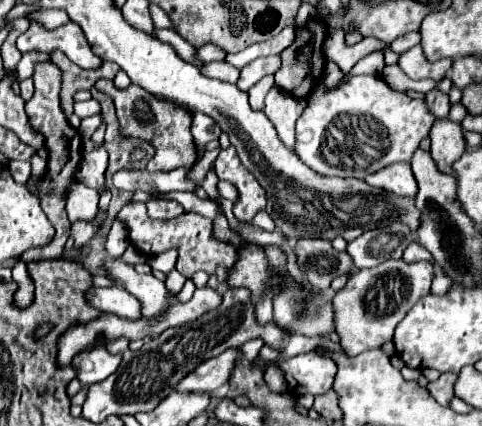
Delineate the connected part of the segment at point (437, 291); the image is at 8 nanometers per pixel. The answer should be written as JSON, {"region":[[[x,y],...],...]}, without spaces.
{"region":[[[439,271],[439,273],[435,275],[435,279],[433,279],[431,293],[433,293],[433,295],[445,295],[445,293],[451,289],[451,285],[453,285],[453,281]]]}

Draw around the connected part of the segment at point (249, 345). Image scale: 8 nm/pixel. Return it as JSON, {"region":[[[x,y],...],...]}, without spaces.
{"region":[[[255,339],[255,341],[247,341],[241,349],[243,349],[243,355],[245,355],[245,359],[247,361],[253,361],[257,355],[259,355],[259,351],[261,351],[261,347],[265,345],[265,343],[261,343],[263,339]]]}

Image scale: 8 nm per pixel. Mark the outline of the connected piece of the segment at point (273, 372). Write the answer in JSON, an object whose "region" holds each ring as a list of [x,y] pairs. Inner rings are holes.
{"region":[[[271,367],[271,369],[265,371],[265,383],[267,383],[269,389],[275,391],[275,393],[279,393],[279,391],[283,391],[283,389],[287,387],[287,385],[285,385],[285,379],[283,379],[283,373],[279,373],[277,367]]]}

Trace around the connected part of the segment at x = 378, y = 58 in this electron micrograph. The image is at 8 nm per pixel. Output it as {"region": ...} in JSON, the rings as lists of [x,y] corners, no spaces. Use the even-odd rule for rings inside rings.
{"region":[[[375,51],[371,55],[367,55],[365,59],[361,59],[353,69],[351,75],[381,75],[385,69],[385,61],[383,61],[383,53]]]}

